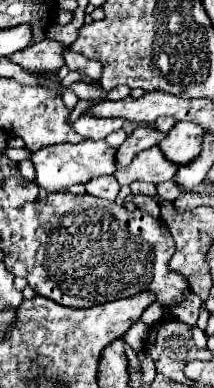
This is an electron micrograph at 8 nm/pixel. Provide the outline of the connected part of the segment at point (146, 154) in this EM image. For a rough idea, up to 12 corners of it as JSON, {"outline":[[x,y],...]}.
{"outline":[[158,145],[116,169],[120,185],[150,181],[154,185],[176,175],[172,163]]}

